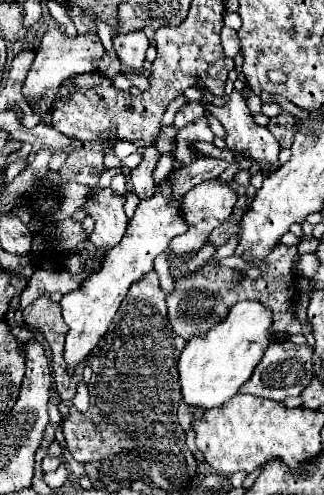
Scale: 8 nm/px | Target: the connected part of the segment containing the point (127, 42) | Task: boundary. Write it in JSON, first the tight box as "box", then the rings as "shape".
{"box":[115,31,149,69],"shape":[[[143,31],[123,33],[123,35],[115,37],[115,51],[117,51],[121,63],[125,63],[131,69],[141,69],[147,47],[149,47],[149,39],[145,37]]]}

